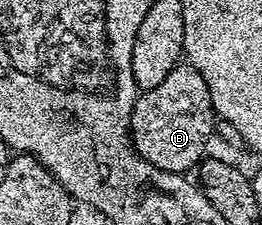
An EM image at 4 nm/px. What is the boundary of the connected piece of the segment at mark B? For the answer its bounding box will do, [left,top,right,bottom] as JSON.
[131,62,217,174]

